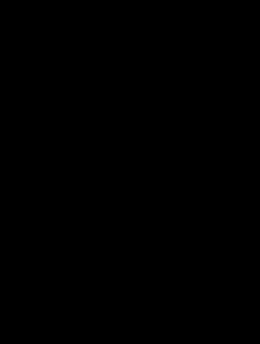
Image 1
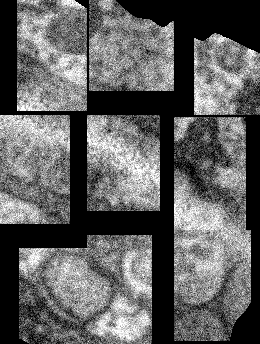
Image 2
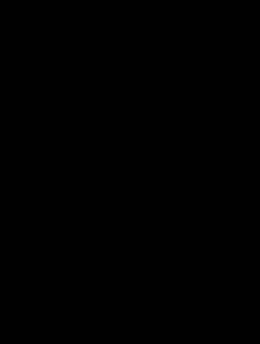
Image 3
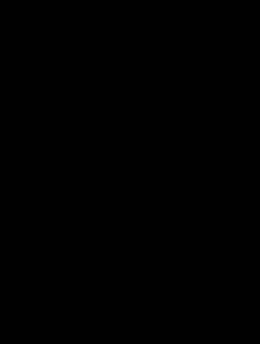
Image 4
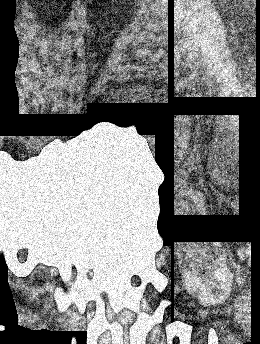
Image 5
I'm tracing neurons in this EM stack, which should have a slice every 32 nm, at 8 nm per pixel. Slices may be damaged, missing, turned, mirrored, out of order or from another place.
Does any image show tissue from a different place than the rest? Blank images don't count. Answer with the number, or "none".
none

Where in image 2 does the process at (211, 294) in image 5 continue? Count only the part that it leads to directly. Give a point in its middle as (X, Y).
(178, 266)

